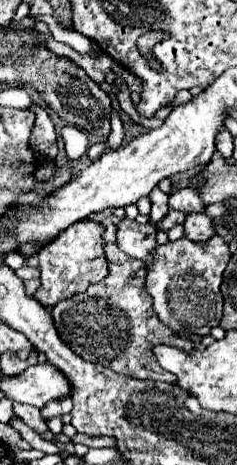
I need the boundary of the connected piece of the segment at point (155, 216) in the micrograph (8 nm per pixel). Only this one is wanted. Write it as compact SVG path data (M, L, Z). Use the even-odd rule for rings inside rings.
M150 192L148 194L152 200L152 212L150 212L150 224L156 228L156 224L168 214L170 206L168 206L168 194L164 192Z

